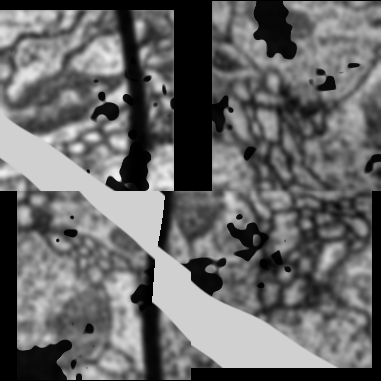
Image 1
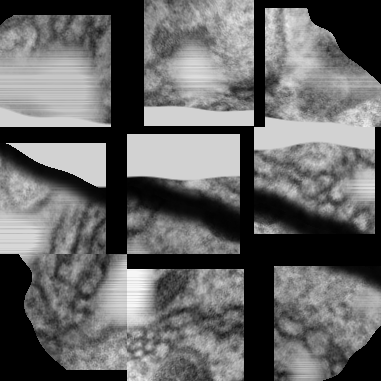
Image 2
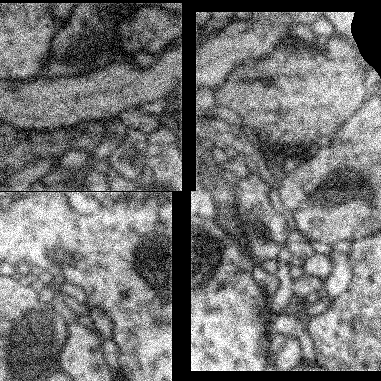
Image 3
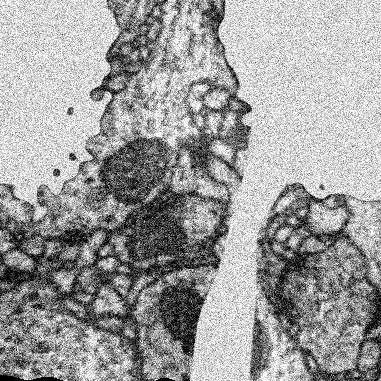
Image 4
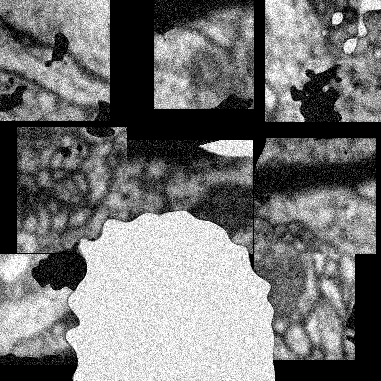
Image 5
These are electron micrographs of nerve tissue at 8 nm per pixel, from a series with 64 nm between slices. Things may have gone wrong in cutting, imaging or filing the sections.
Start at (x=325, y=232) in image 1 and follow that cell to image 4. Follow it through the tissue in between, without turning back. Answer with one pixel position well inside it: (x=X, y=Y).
(x=89, y=279)

